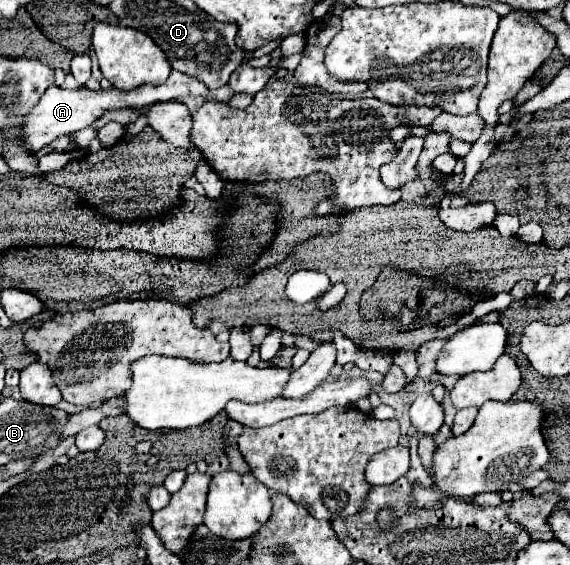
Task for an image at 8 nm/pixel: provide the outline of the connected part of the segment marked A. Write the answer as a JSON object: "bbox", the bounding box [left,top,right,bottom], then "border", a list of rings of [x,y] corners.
{"bbox":[20,71,208,153],"border":[[[172,71],[166,83],[162,85],[144,85],[134,91],[118,91],[118,89],[100,89],[100,91],[86,91],[86,89],[62,89],[62,87],[50,87],[40,101],[32,107],[32,113],[24,117],[24,125],[20,127],[20,141],[28,149],[28,153],[36,153],[42,147],[46,147],[50,141],[54,141],[60,135],[80,131],[88,127],[96,117],[100,117],[104,111],[112,109],[128,109],[128,107],[144,107],[158,101],[172,101],[172,99],[184,99],[184,97],[206,97],[208,89],[202,81],[196,81],[192,77],[186,77],[184,73]]]}

